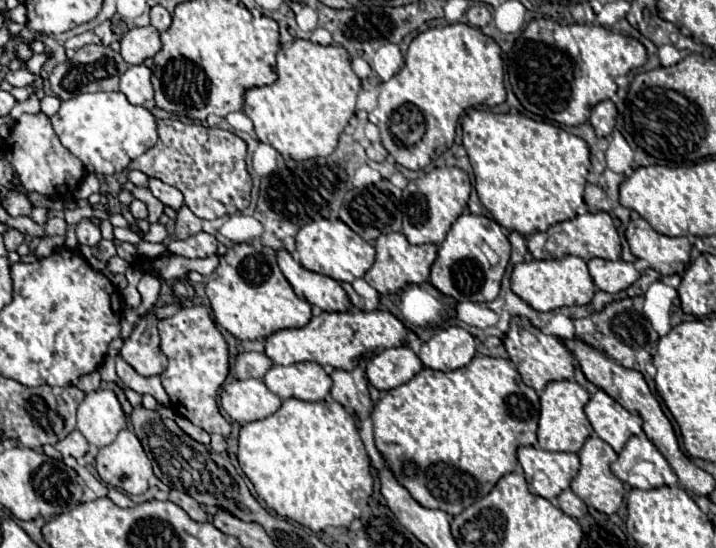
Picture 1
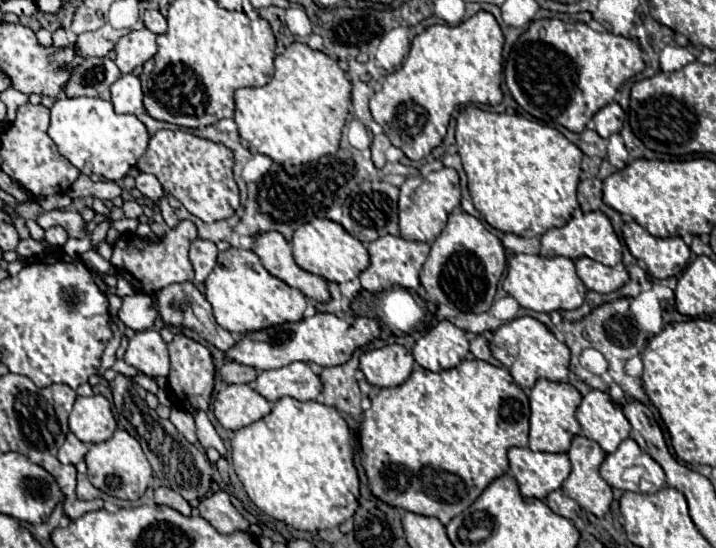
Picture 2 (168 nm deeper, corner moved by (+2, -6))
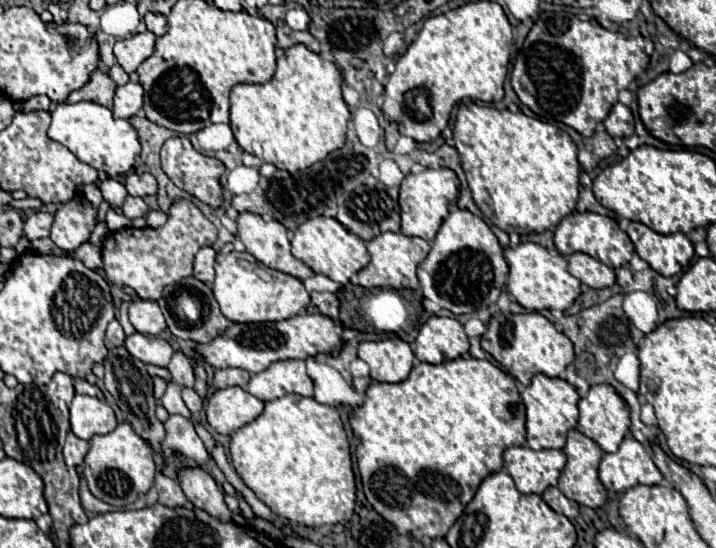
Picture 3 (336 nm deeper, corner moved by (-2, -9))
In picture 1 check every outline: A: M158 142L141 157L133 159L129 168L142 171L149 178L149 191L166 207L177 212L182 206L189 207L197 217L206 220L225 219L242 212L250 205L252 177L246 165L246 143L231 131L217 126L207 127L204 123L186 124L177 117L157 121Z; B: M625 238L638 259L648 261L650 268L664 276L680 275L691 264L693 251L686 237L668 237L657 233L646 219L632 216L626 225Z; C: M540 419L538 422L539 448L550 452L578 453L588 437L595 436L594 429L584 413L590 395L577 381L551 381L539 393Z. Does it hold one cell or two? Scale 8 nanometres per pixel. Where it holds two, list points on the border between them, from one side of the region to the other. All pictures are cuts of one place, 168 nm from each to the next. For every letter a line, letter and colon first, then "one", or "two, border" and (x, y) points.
A: two, border (149, 178), (158, 178), (174, 186), (183, 196), (185, 205)
B: one
C: one

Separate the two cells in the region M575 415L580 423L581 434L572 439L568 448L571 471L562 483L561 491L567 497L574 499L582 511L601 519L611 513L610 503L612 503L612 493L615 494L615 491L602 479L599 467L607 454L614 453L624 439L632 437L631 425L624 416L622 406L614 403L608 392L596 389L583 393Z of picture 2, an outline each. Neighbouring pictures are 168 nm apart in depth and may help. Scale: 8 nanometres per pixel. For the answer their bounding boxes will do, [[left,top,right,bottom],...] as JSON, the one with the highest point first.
[[575,389,632,454],[562,434,615,519]]

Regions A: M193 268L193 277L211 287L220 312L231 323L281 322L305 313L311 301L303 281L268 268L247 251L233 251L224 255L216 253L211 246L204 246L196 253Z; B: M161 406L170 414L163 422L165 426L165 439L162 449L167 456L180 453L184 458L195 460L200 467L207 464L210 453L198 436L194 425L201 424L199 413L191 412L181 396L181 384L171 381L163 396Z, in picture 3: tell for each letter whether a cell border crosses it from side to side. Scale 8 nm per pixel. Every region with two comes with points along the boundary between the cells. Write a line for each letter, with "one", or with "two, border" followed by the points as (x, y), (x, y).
A: two, border (217, 253), (214, 262), (214, 279), (210, 286)
B: two, border (170, 415), (183, 415), (193, 425)

